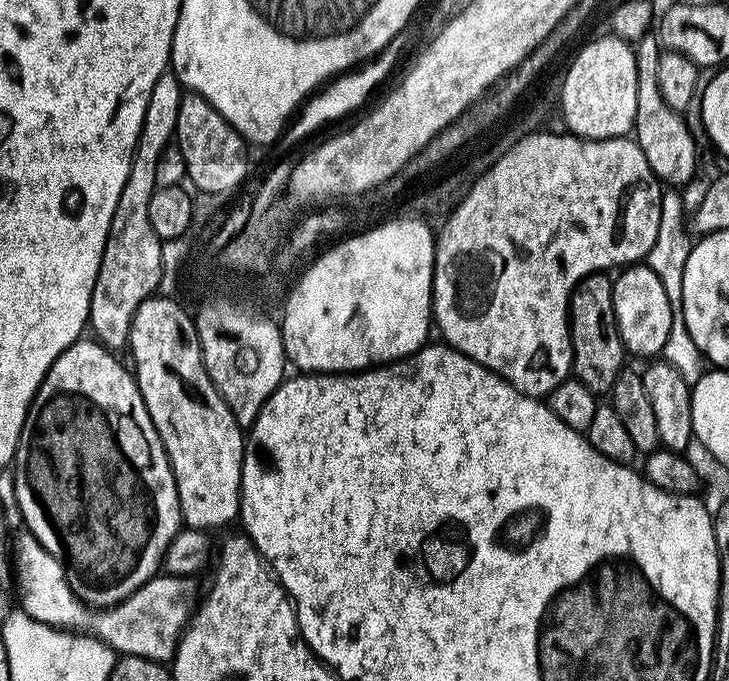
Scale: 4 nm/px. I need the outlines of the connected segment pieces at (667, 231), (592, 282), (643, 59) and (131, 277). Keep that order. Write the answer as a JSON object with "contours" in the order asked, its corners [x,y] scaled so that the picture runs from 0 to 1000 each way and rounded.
{"contours":[[[[916,291],[907,292],[903,349],[897,349],[897,361],[892,361],[886,386],[890,394],[897,396],[897,402],[903,402],[903,414],[908,414],[908,421],[914,426],[914,438],[919,438],[919,449],[923,457],[919,496],[914,496],[914,508],[908,518],[909,527],[927,539],[930,549],[936,549],[936,555],[941,555],[941,561],[945,567],[953,564],[955,557],[960,554],[968,540],[968,530],[966,524],[960,521],[957,508],[952,508],[952,496],[947,496],[947,485],[941,485],[938,463],[933,460],[936,455],[936,402],[941,396],[941,379],[947,379],[947,367],[949,366],[951,357],[952,352],[947,345],[945,330],[941,327],[941,305],[938,311],[937,297],[933,294],[916,294]]],[[[833,398],[811,399],[800,405],[785,427],[779,448],[779,468],[785,489],[785,546],[811,576],[838,577],[848,549],[859,539],[859,512],[848,490],[848,473],[842,461],[841,407]]],[[[890,50],[875,60],[870,75],[875,103],[875,156],[870,184],[872,213],[881,226],[886,226],[886,238],[892,238],[892,250],[901,264],[912,272],[944,270],[955,253],[955,206],[938,178],[940,172],[914,156],[914,144],[908,144],[908,132],[903,132],[903,91],[908,66],[898,51]]],[[[226,103],[217,120],[211,120],[192,201],[187,206],[187,222],[181,225],[178,256],[173,261],[173,273],[167,273],[162,302],[151,326],[134,408],[123,432],[121,457],[121,476],[123,488],[125,482],[128,488],[125,492],[150,514],[160,514],[159,511],[165,510],[169,512],[174,507],[189,449],[204,441],[219,420],[222,355],[217,344],[211,344],[211,332],[206,332],[206,291],[211,291],[217,275],[214,257],[219,253],[219,233],[225,229],[225,216],[237,210],[241,197],[244,156],[252,137],[254,131],[246,115],[235,103]]]]}

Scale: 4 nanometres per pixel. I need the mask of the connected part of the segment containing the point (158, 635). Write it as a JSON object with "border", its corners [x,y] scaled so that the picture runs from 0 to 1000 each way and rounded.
{"border":[[[37,778],[26,780],[16,796],[18,850],[22,878],[29,897],[59,916],[89,925],[114,928],[130,934],[166,962],[198,965],[202,969],[232,974],[240,963],[243,944],[257,921],[272,887],[274,865],[267,847],[215,843],[202,852],[184,872],[148,894],[125,894],[96,866],[85,830]]]}

